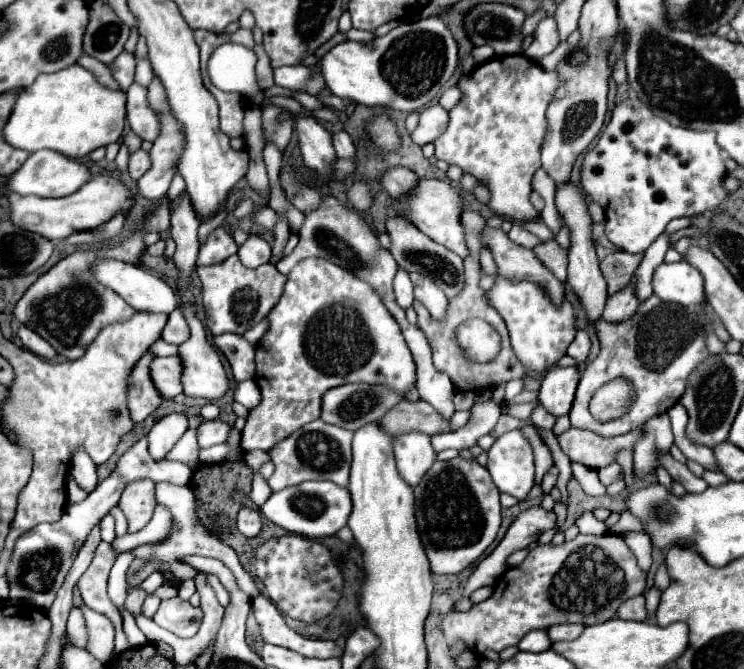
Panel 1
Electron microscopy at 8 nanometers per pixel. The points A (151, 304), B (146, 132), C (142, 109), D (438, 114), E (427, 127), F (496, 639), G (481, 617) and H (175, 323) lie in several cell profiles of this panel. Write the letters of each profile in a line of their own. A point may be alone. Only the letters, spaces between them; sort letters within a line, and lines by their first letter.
A
B C
D E
F G
H

